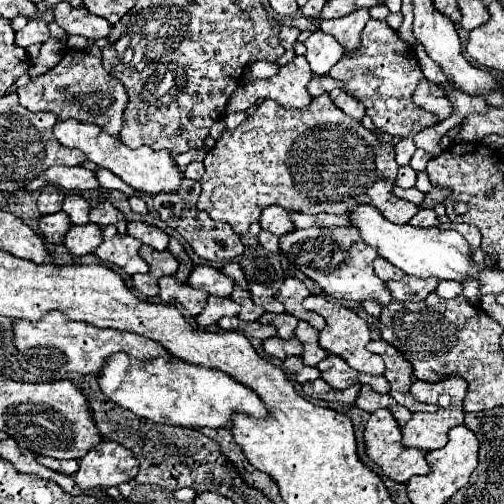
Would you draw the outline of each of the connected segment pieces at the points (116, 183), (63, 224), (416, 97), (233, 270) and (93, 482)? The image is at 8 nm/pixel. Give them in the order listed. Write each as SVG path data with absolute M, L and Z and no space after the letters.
M100 168L95 171L95 176L99 180L100 186L102 188L119 190L129 196L138 194L135 189L127 185L119 177L105 168Z
M59 211L59 213L51 213L51 215L43 215L39 219L39 229L41 233L45 235L45 239L49 243L55 243L55 245L61 245L65 241L65 235L71 227L71 221L69 221L69 215Z
M427 79L419 81L419 85L417 85L415 93L413 93L413 101L423 111L433 113L439 122L449 118L453 111L452 104L447 99L445 91L439 85L435 85L435 83L427 81Z
M227 263L221 271L223 271L227 277L231 277L239 287L247 289L247 281L245 281L245 275L243 275L243 271L241 271L239 263Z
M101 441L93 447L79 465L75 473L75 483L85 491L91 487L107 489L131 481L137 475L137 457L115 441Z

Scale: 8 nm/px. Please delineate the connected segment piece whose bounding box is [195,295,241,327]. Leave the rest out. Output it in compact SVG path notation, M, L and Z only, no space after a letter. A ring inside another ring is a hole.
M211 295L207 299L205 311L199 313L195 317L195 321L197 321L199 327L209 327L209 325L215 325L225 315L239 315L239 311L241 311L241 307L235 301L231 301L229 297L215 297L215 295Z

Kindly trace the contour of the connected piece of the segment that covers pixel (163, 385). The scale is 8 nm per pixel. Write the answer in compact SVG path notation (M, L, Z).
M125 353L111 355L111 359L107 359L107 363L103 365L103 371L99 371L97 381L101 391L111 401L121 405L123 409L133 411L137 417L155 423L229 429L233 411L253 417L267 415L267 409L257 393L227 377L227 373L185 363L179 359L175 359L175 363L167 363L167 359L149 359L147 363L143 363L141 359L131 359L131 355Z

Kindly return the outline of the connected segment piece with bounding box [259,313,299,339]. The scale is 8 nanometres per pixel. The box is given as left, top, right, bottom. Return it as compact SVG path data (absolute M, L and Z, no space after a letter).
M265 313L259 321L263 321L263 325L273 325L277 329L277 335L281 339L289 339L293 337L293 331L299 323L297 317L289 315L289 313L281 313L281 315L275 315L275 313Z

